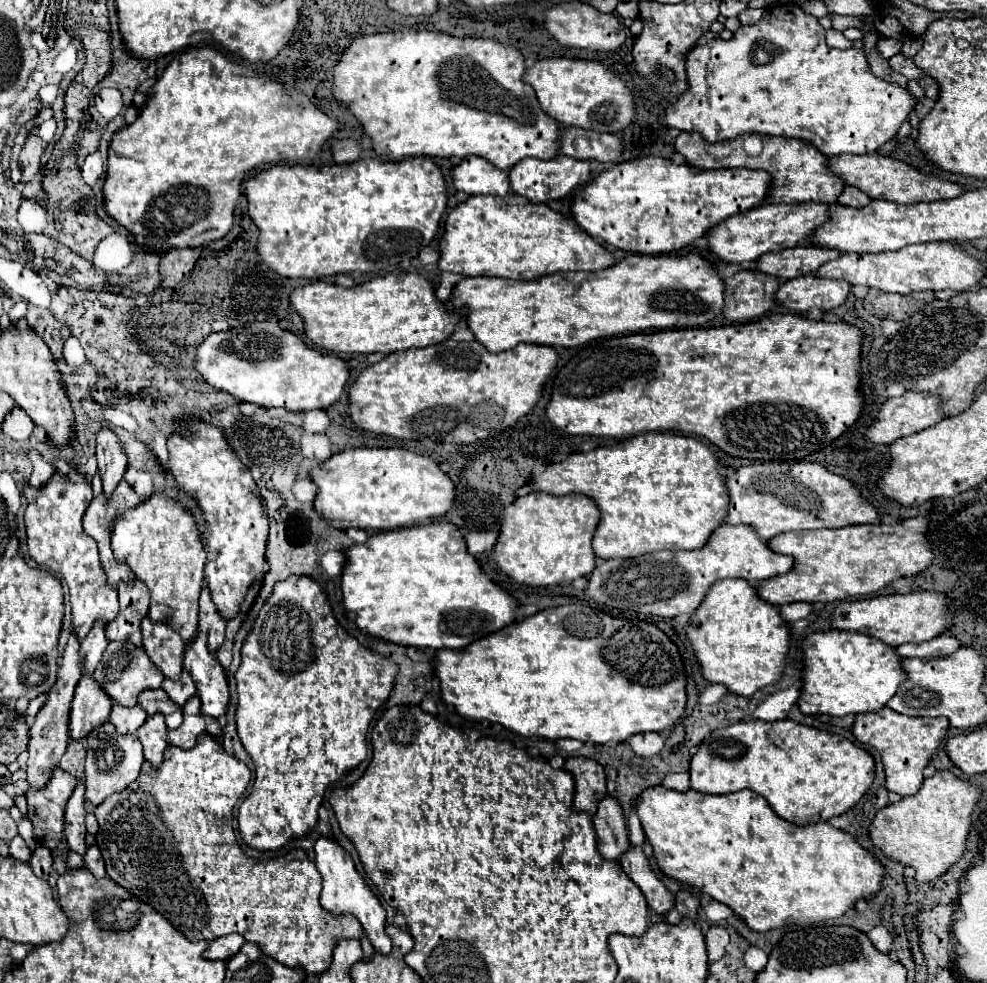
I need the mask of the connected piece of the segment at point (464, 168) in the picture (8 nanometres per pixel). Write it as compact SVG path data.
M466 157L454 171L452 181L458 191L468 195L498 195L504 197L510 191L510 179L506 171L494 169L484 157Z

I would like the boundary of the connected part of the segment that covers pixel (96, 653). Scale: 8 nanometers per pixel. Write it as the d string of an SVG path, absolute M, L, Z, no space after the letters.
M98 621L92 631L82 639L82 663L84 663L84 673L92 673L98 665L98 661L102 659L106 647L108 647L108 637L106 637L106 625L102 621Z

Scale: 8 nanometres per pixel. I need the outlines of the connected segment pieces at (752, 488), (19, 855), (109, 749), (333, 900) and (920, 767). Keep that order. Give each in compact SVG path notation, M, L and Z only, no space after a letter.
M754 463L740 467L726 479L730 489L730 507L726 523L754 525L762 539L772 539L786 531L848 527L876 523L878 509L846 477L830 473L818 463Z
M16 835L12 841L10 841L10 855L12 857L16 857L16 859L20 859L20 861L28 861L30 859L30 849L26 847L26 843L24 843L24 839L20 837L20 835Z
M110 721L88 733L88 751L86 751L86 799L98 805L110 793L126 789L138 775L144 761L142 743L136 735L120 735Z
M322 835L322 837L318 837L318 841L314 845L314 863L322 875L322 895L320 895L322 907L334 915L340 915L340 913L356 915L358 921L362 923L362 929L368 935L372 947L382 953L390 953L392 939L386 935L386 911L380 905L378 897L372 893L364 875L356 869L350 853L340 843L336 843L332 837Z
M884 707L876 713L860 713L856 715L852 733L860 743L872 745L880 751L884 769L886 769L886 787L898 795L914 795L918 793L924 781L924 767L930 763L938 745L946 737L950 721L946 717L924 719L924 717L908 717Z

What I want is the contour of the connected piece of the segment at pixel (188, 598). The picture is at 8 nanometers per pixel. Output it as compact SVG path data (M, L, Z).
M156 491L136 507L124 509L114 517L112 551L114 557L126 561L132 573L150 589L148 617L152 621L168 623L184 641L190 641L190 637L198 633L198 597L206 561L206 551L192 511L180 501Z

